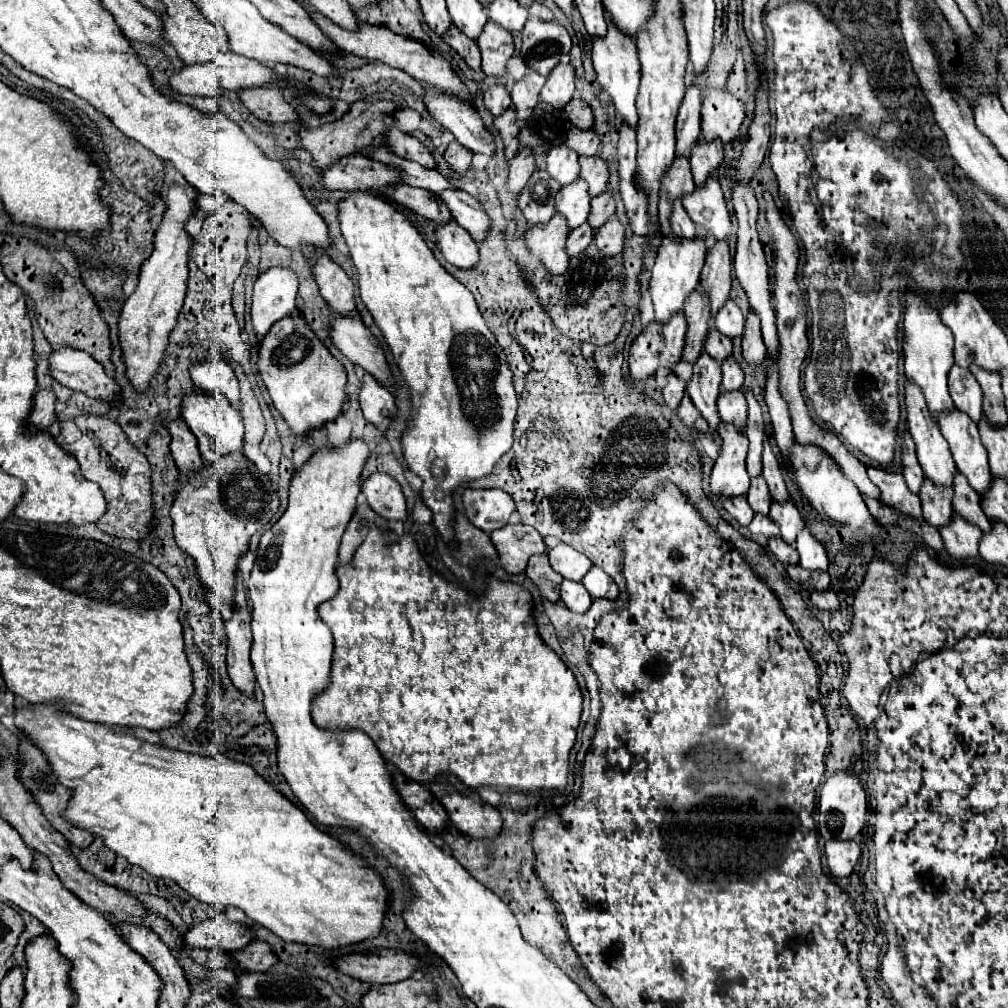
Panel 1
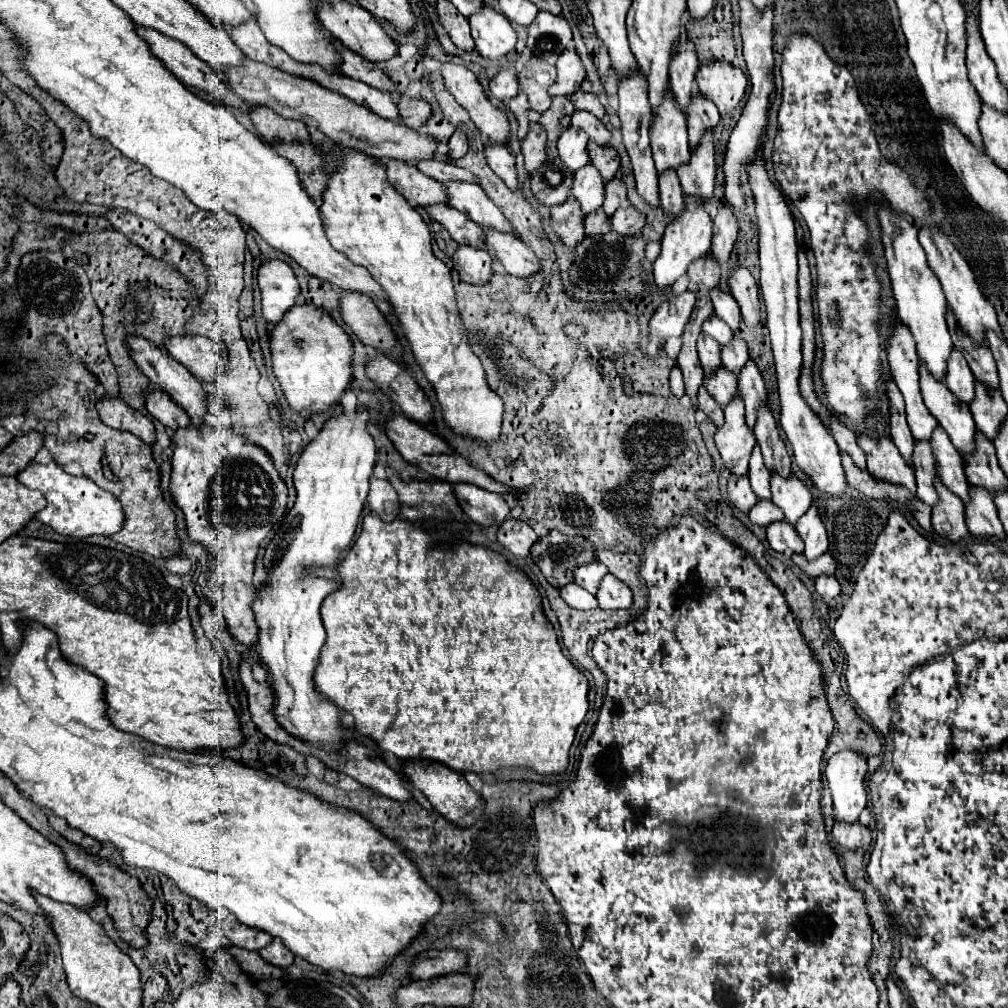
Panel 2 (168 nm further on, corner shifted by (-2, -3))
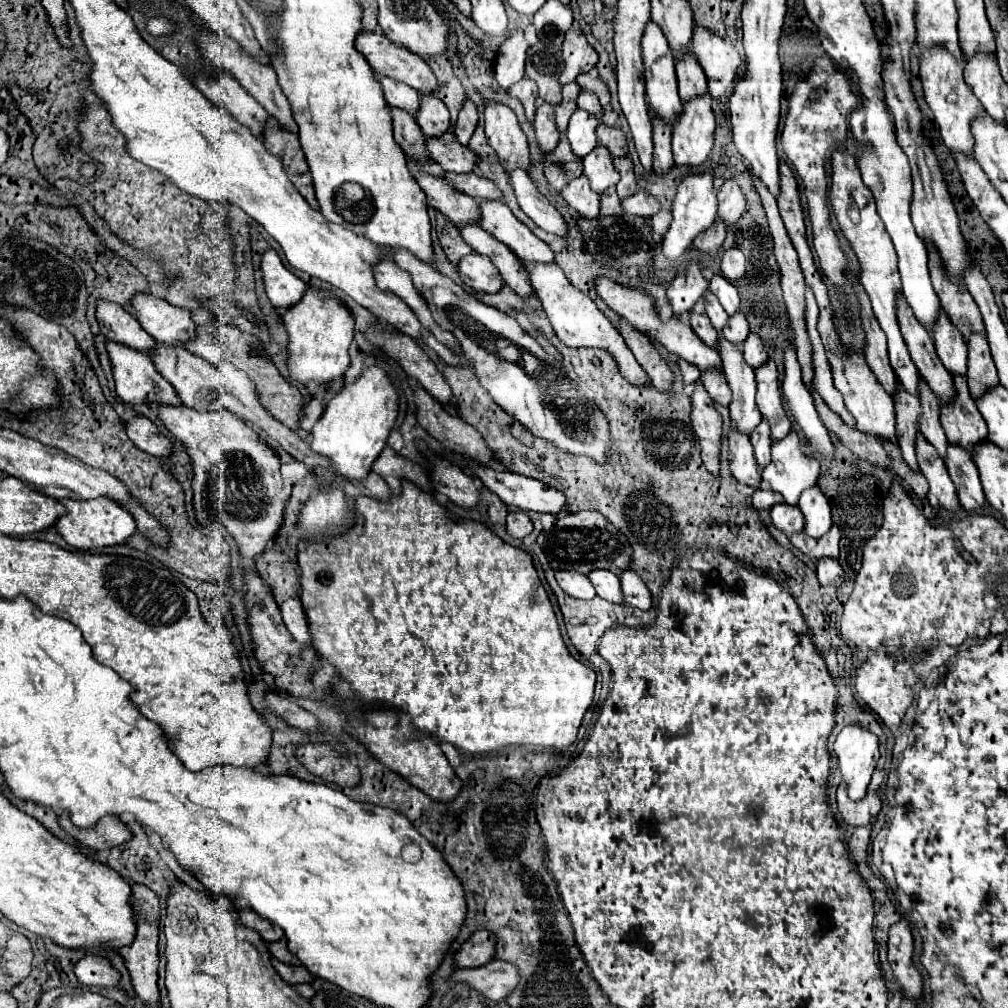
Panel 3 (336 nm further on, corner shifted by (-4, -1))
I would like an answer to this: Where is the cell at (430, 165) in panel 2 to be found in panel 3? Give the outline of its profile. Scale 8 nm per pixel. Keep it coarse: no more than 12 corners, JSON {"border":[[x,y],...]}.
{"border":[[446,173],[446,181],[474,199],[502,199],[490,179]]}

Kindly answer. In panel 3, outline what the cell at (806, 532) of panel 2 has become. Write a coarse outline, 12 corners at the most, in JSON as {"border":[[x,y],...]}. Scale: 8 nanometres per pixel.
{"border":[[818,485],[800,495],[806,535],[822,537],[832,527],[830,503]]}

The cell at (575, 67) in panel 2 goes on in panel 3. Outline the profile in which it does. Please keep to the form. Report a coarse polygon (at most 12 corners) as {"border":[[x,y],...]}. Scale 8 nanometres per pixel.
{"border":[[580,29],[566,31],[562,85],[598,63]]}

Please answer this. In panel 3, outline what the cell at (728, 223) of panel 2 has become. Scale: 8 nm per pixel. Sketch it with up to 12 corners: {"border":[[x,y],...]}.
{"border":[[734,179],[718,191],[718,217],[734,225],[746,199]]}

